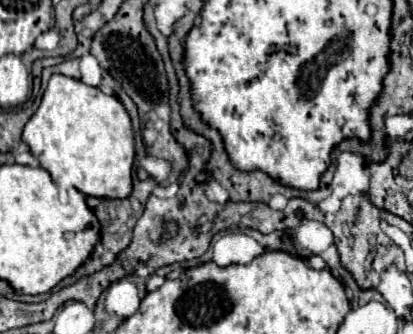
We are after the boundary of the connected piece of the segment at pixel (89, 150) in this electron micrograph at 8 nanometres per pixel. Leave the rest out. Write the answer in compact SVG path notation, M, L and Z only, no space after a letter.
M52 75L38 111L24 127L22 139L60 189L78 189L88 197L126 199L132 193L134 131L124 105L96 87Z

